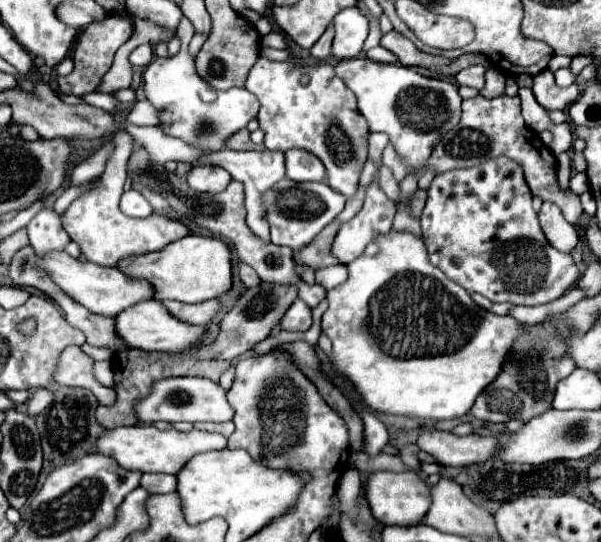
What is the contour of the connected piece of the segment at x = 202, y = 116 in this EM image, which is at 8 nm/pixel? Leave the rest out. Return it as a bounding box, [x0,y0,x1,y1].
[145,18,259,152]

